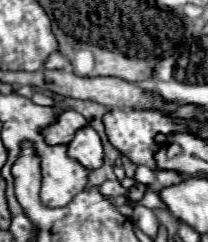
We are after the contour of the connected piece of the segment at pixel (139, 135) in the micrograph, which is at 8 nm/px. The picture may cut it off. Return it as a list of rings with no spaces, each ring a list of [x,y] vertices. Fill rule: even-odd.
[[[109,111],[105,117],[105,129],[107,129],[107,137],[109,141],[121,151],[127,153],[131,157],[131,161],[135,161],[137,165],[147,165],[155,171],[157,181],[161,183],[161,187],[179,183],[183,177],[179,177],[179,173],[159,173],[159,169],[155,169],[155,159],[153,153],[157,149],[153,137],[155,133],[171,133],[175,129],[187,129],[187,125],[175,125],[169,117],[157,113],[157,111]]]

